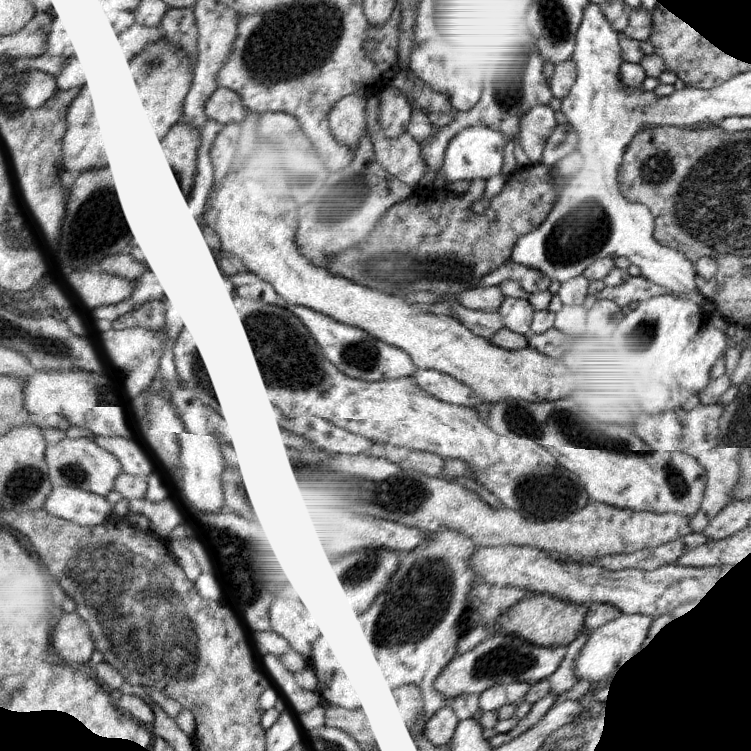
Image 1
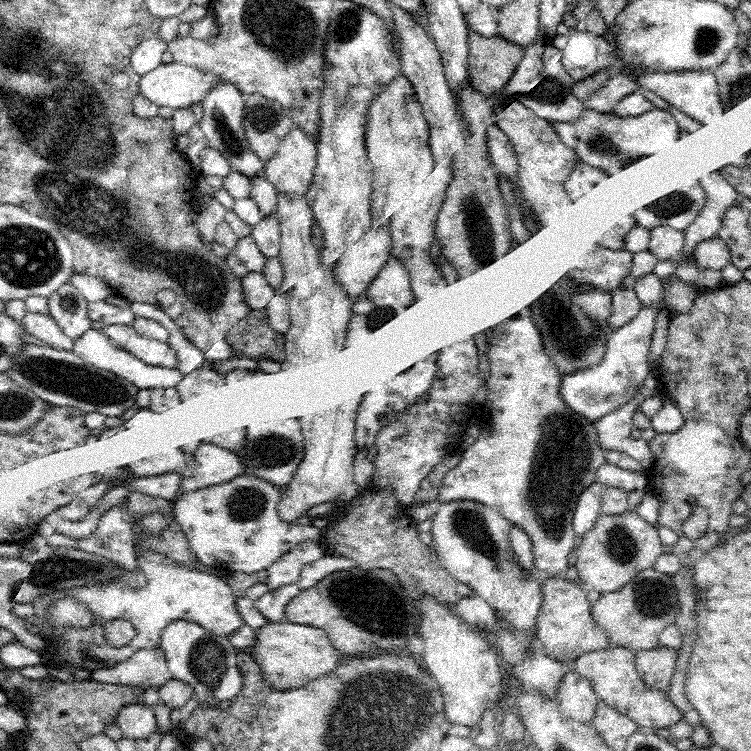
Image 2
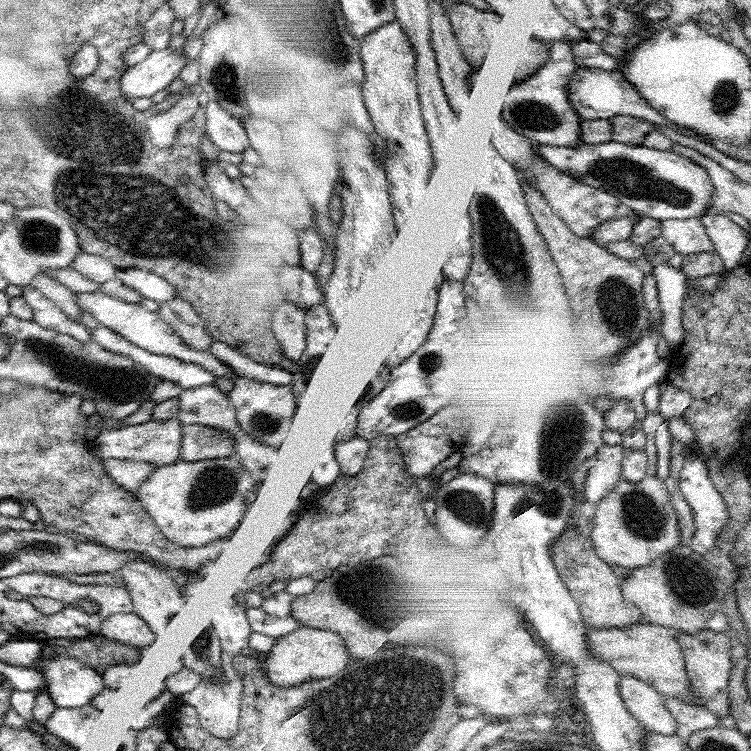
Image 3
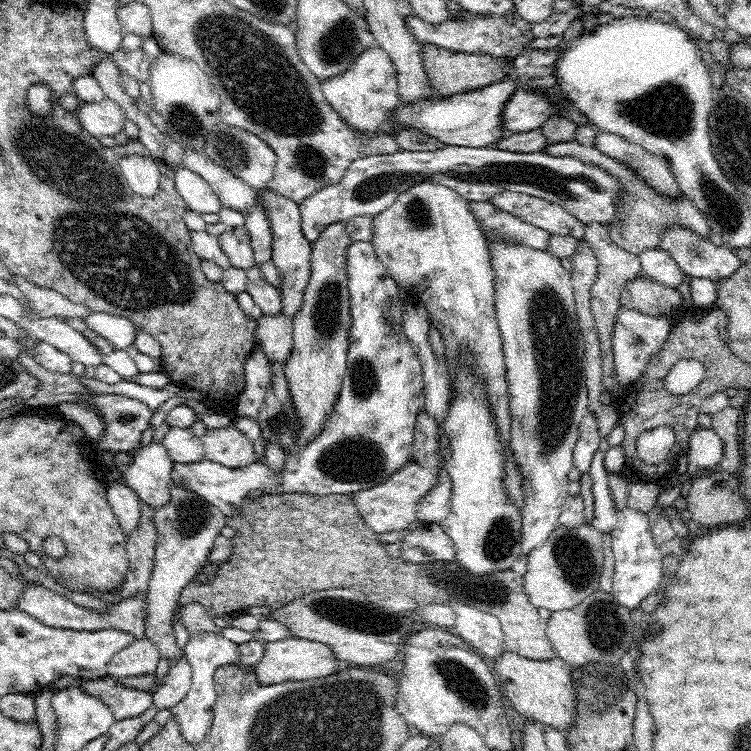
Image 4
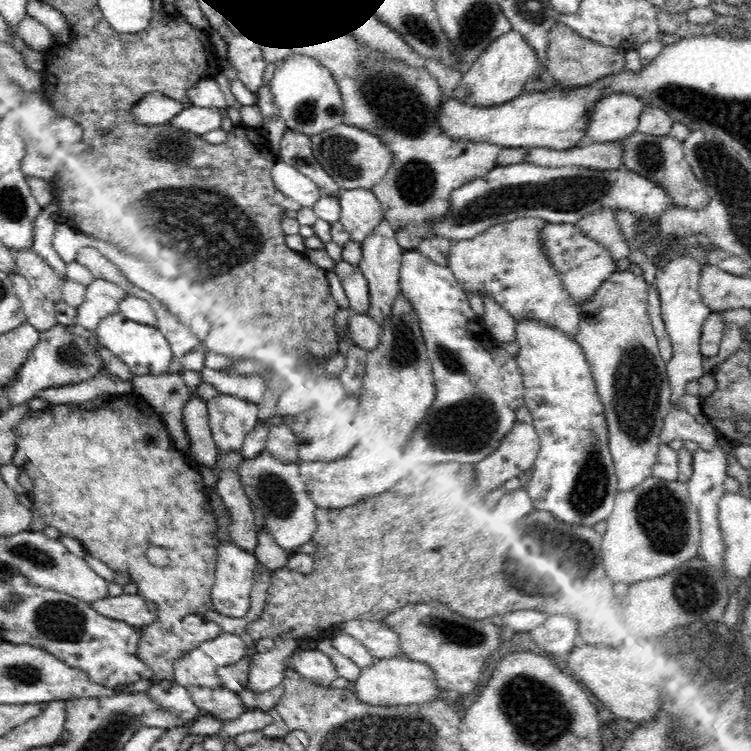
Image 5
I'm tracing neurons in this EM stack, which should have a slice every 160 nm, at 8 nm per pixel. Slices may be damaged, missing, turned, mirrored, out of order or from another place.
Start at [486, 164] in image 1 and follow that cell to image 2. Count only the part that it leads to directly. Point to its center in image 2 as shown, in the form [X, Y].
[95, 348]

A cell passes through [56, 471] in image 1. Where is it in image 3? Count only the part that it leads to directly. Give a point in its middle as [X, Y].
[638, 520]

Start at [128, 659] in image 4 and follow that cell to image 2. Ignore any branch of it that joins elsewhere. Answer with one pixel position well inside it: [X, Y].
[147, 667]

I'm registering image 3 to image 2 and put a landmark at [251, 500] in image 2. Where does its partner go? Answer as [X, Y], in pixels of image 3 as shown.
[222, 479]

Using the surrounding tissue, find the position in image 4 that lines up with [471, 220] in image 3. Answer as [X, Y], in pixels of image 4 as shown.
[394, 202]

